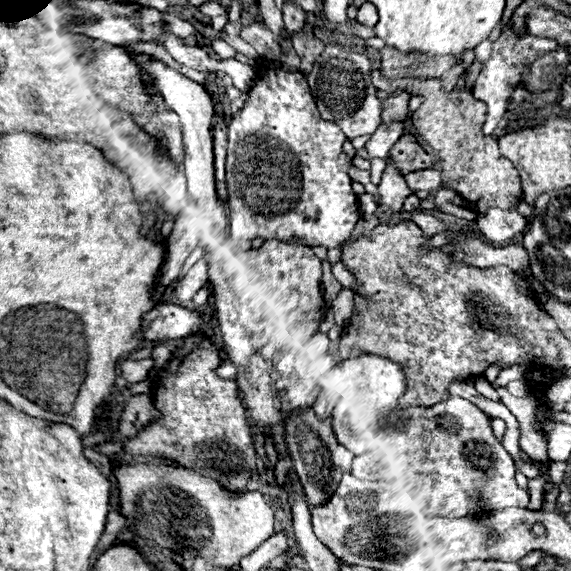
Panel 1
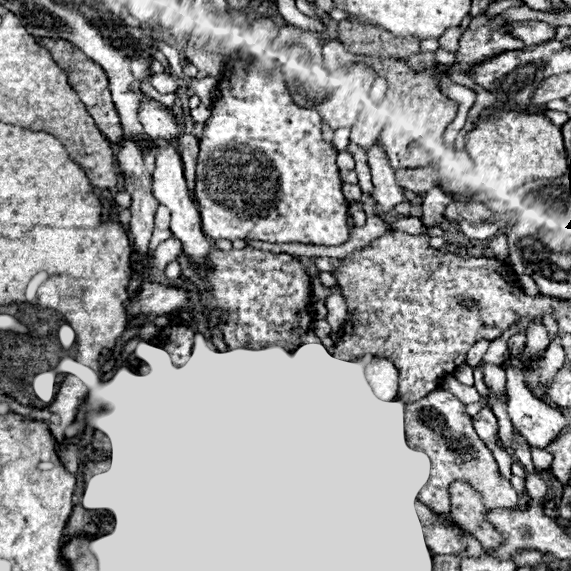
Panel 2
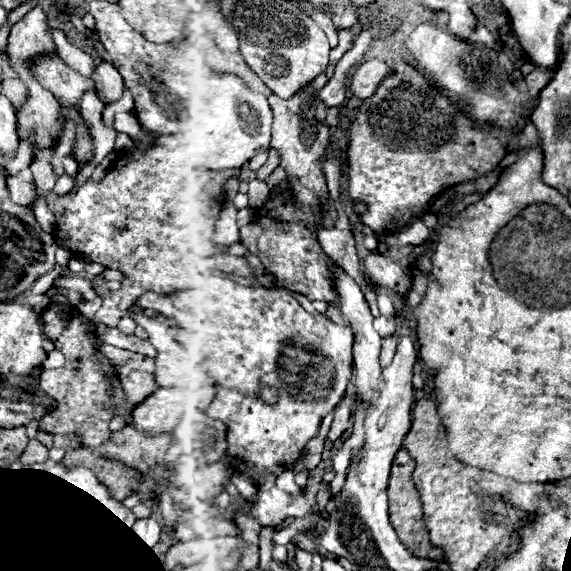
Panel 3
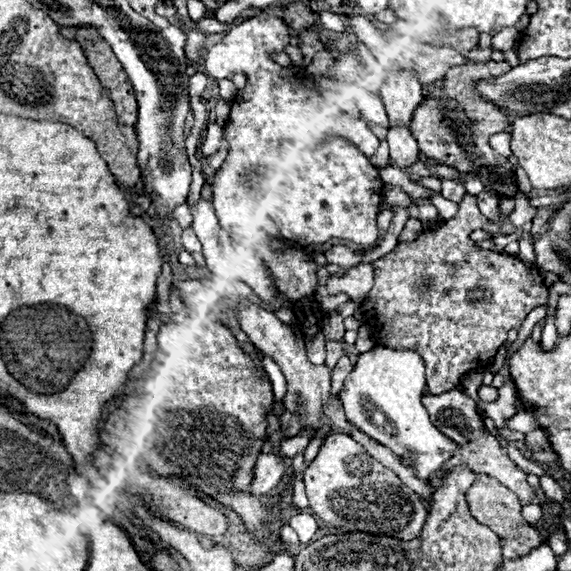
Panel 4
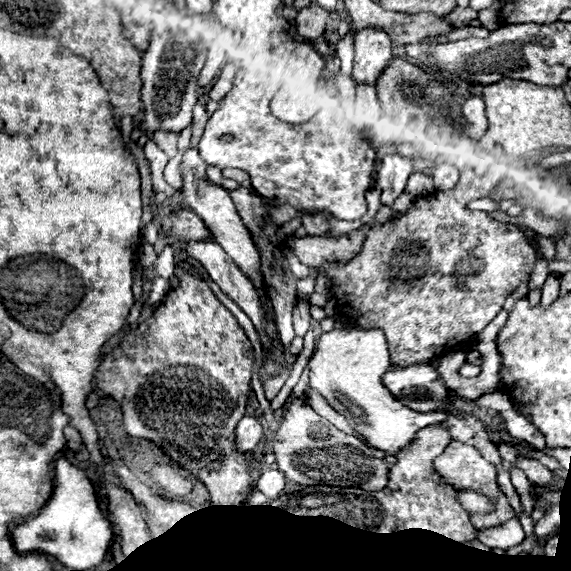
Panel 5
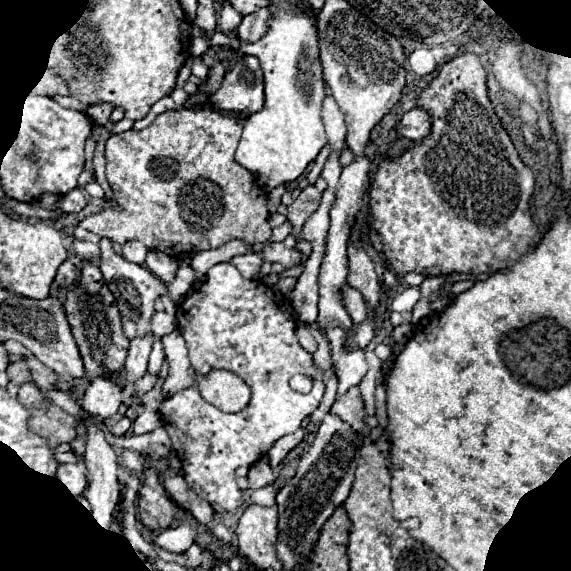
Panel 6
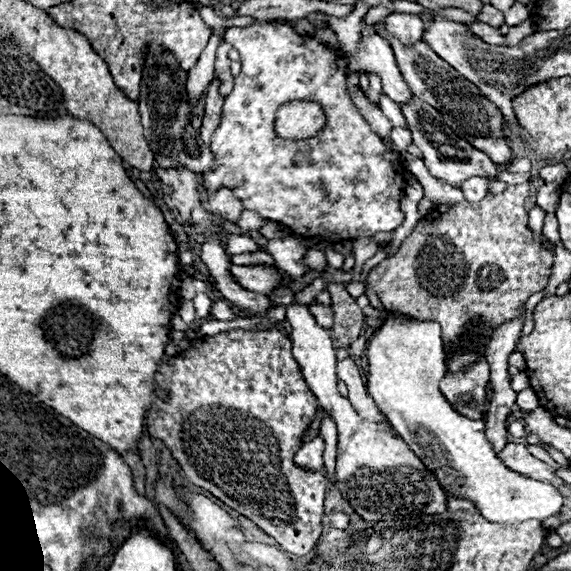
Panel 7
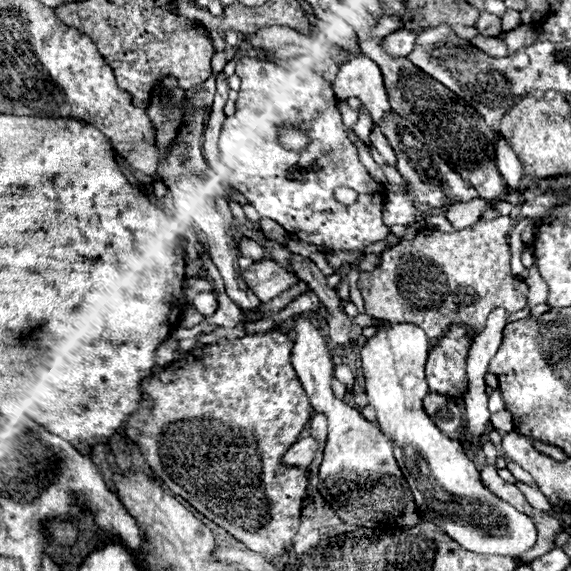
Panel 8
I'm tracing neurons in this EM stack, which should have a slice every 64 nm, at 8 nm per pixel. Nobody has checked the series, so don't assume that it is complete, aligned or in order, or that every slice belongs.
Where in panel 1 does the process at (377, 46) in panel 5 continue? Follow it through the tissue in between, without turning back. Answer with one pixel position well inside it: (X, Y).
(386, 136)

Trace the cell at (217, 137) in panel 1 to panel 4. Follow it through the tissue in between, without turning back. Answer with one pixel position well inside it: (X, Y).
(214, 134)

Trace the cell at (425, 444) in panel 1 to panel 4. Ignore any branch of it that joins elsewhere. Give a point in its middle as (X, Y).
(455, 414)

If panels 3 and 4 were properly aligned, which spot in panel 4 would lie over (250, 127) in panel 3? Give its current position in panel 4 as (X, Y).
(362, 400)

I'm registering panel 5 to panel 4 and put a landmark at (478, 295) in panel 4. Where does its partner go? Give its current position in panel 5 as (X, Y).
(471, 268)

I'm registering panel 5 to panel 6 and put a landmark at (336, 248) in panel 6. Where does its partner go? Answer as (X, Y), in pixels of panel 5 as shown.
(253, 273)

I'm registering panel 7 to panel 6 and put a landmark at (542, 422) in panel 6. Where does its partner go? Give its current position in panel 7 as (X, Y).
(30, 276)

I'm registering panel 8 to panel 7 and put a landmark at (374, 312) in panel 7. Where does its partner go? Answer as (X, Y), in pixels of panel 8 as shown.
(364, 319)

